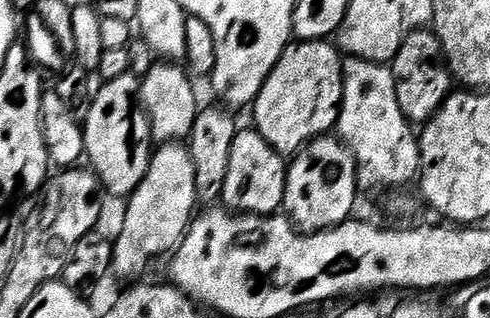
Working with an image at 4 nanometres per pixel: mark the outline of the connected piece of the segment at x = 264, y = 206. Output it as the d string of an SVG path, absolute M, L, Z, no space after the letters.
M239 129L236 140L232 140L232 157L228 159L228 176L224 180L221 205L239 214L279 213L283 209L287 169L287 159L277 154L257 130Z

